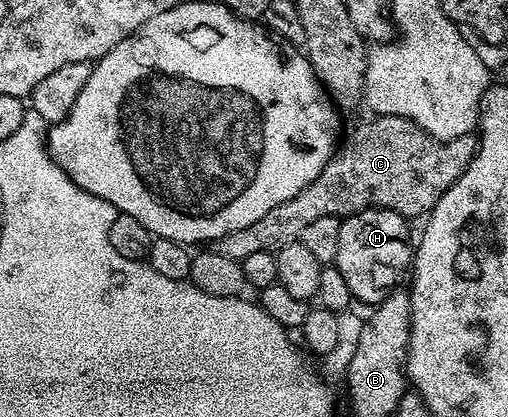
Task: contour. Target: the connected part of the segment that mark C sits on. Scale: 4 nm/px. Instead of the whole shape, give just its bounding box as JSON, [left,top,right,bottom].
[212,115,475,261]

